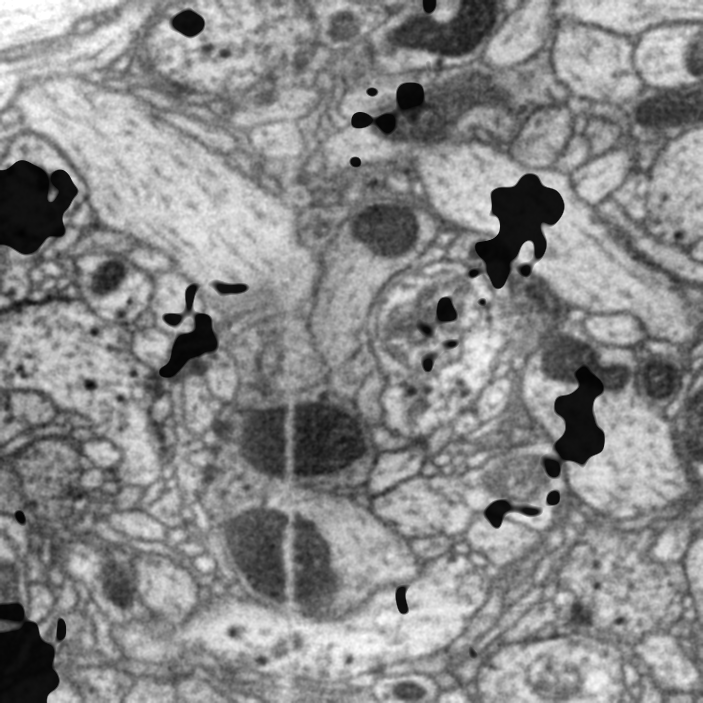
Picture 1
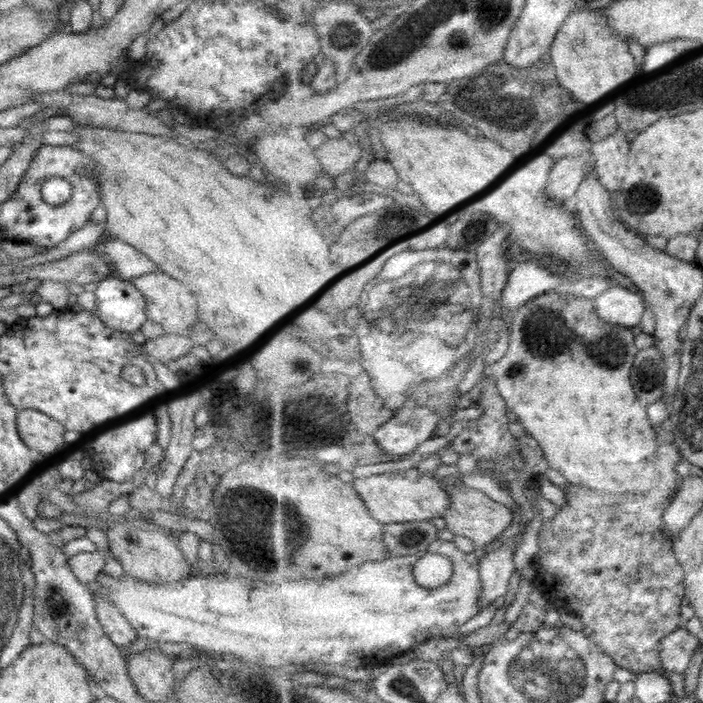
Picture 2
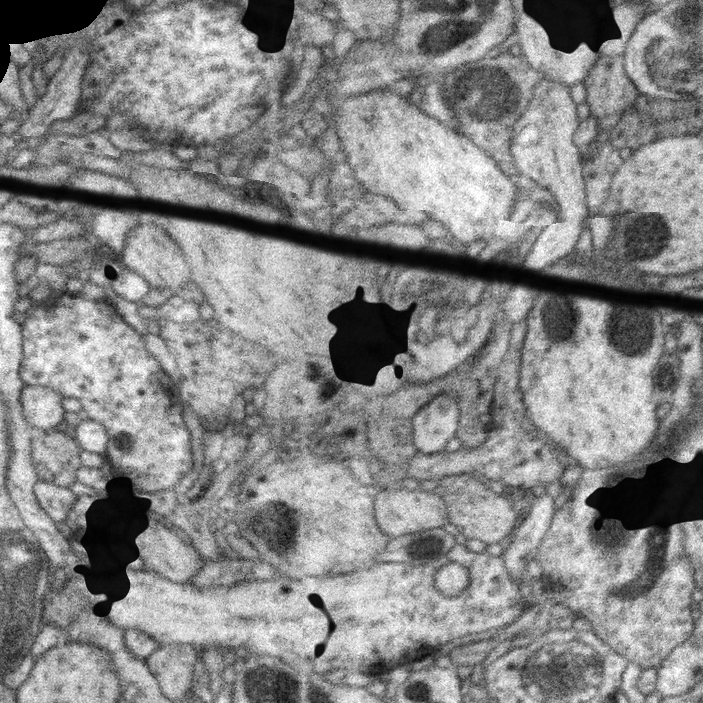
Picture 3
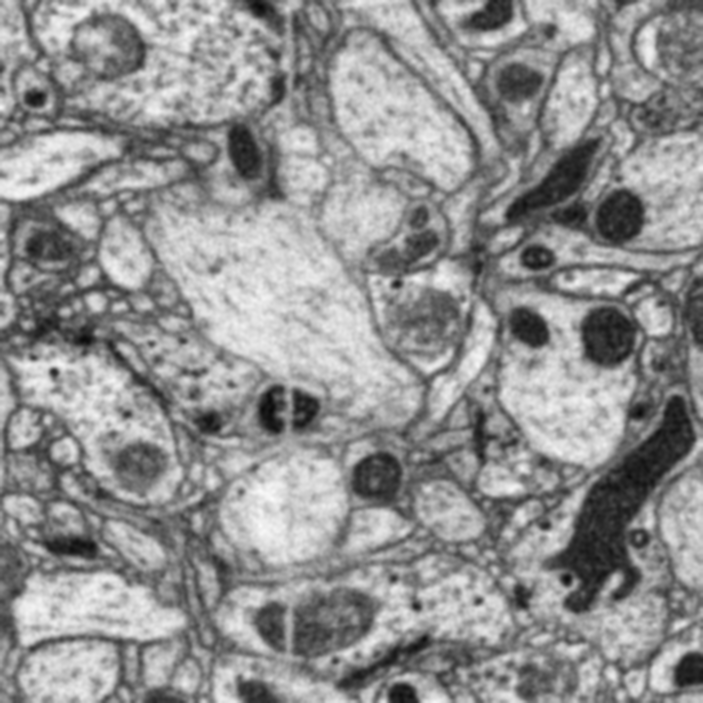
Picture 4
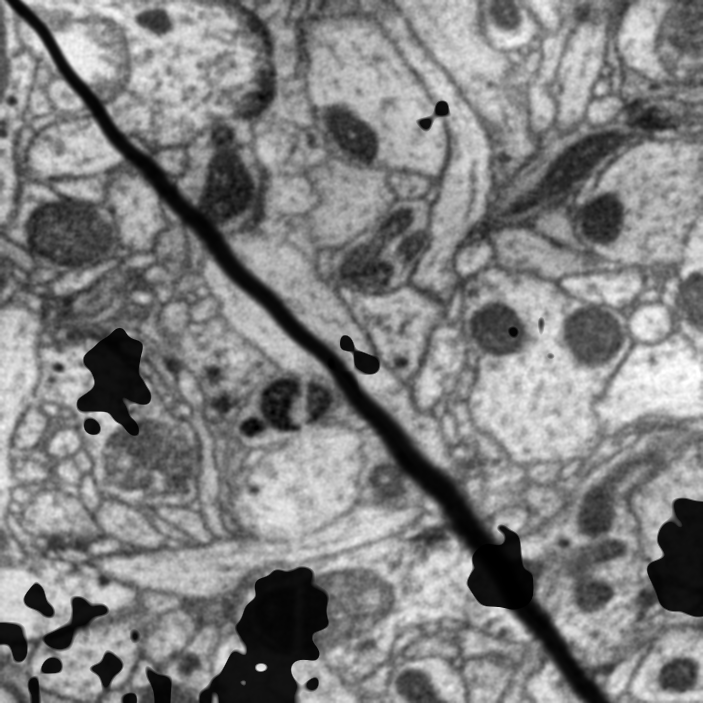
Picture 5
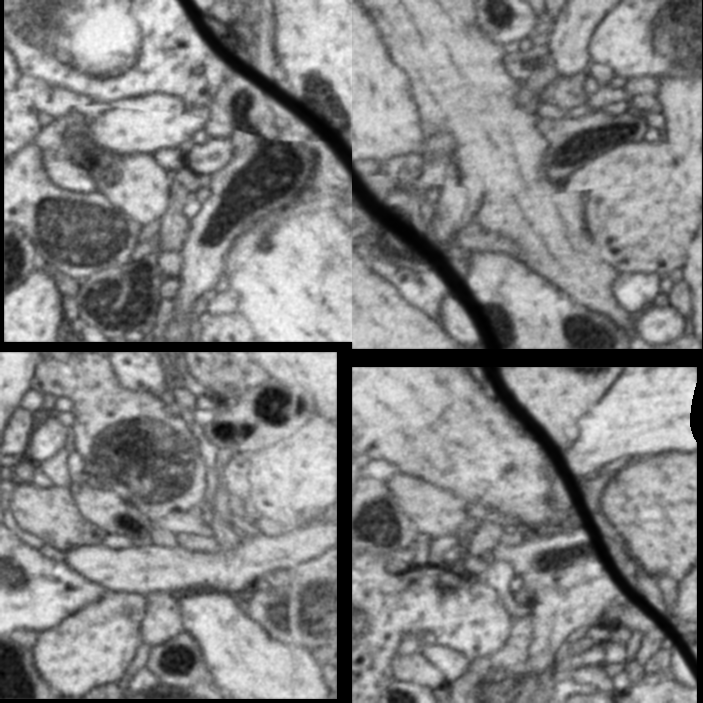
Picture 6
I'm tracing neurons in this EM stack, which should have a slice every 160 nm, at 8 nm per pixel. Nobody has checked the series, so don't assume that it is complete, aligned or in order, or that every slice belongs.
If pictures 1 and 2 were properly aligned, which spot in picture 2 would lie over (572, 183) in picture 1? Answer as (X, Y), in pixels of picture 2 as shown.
(562, 167)

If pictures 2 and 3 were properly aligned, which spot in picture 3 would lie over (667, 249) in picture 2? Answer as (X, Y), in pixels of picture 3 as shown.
(686, 289)

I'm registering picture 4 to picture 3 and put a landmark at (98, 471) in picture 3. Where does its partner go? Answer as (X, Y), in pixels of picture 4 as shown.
(83, 483)

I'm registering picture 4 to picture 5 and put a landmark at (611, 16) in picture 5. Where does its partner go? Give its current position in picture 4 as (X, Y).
(615, 13)

